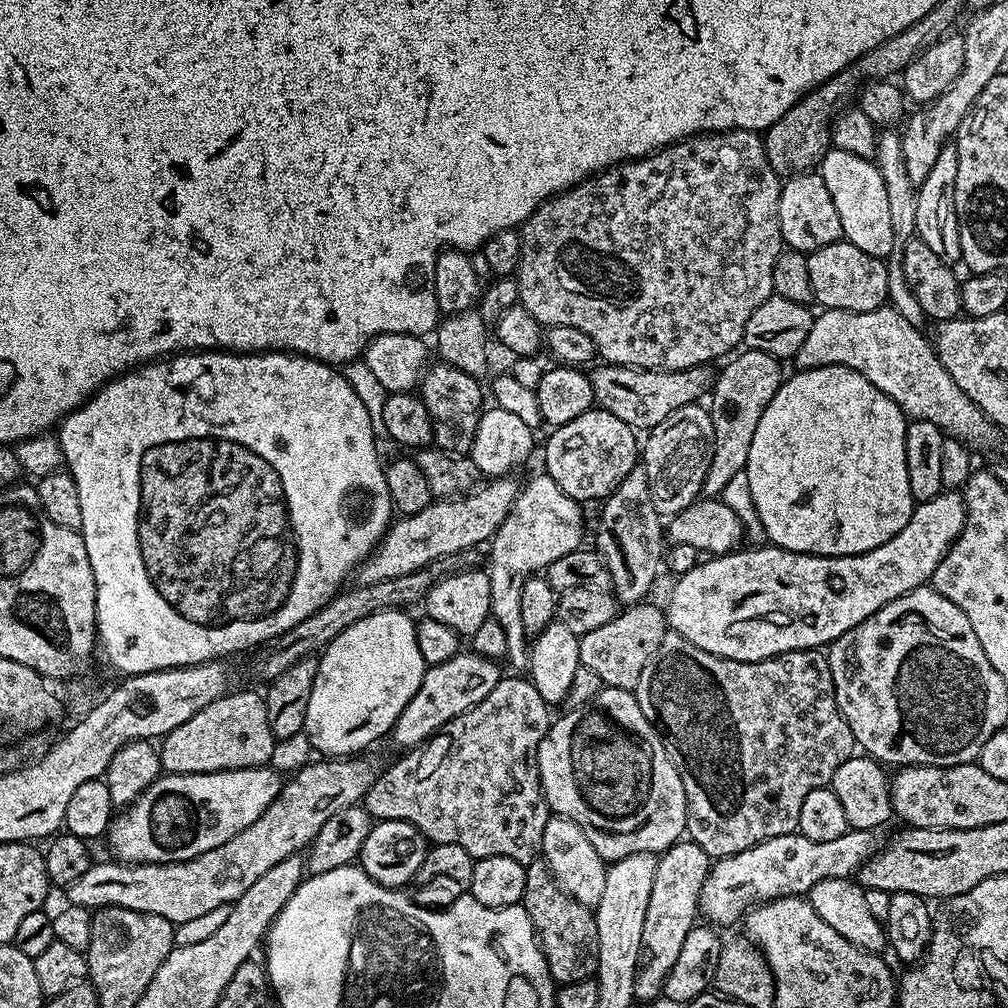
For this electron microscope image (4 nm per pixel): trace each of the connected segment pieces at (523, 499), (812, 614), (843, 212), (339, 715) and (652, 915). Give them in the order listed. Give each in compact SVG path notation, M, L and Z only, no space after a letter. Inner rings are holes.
M546 474L539 475L534 477L528 485L525 483L519 494L516 495L516 504L506 514L502 526L491 538L492 553L489 554L488 565L486 565L486 571L490 578L491 619L496 620L505 631L508 652L506 660L514 667L520 668L516 670L527 669L530 651L530 642L525 636L522 626L522 586L524 581L533 574L543 573L551 564L558 562L558 558L576 551L581 547L583 540L580 539L584 536L584 516L580 513L581 505L574 498L570 498L570 494L566 494L562 490L562 486L558 486L558 482L554 482L554 478L550 478Z
M944 490L941 493L941 496L932 496L929 500L922 501L921 504L919 501L913 507L910 522L906 522L906 526L902 526L902 530L898 534L894 534L894 538L890 538L890 542L882 542L882 546L857 556L811 556L805 552L791 552L785 548L767 546L768 548L746 549L747 547L745 547L743 550L726 552L722 556L701 559L700 563L694 566L694 570L675 577L674 583L676 585L673 586L672 593L668 596L668 604L666 603L668 627L682 638L686 638L686 642L690 642L710 654L721 656L727 660L737 660L743 664L774 658L778 654L786 654L794 650L806 650L807 648L820 650L825 646L830 646L838 638L842 638L842 634L846 634L846 630L854 630L854 626L866 622L866 618L870 618L870 614L882 610L882 606L894 602L894 598L902 598L902 594L915 588L925 587L931 581L938 562L942 562L942 558L950 550L950 546L958 538L958 534L962 534L962 526L966 522L963 495L956 490Z
M829 147L820 160L818 174L822 182L826 182L830 198L834 198L834 210L838 210L838 218L842 222L844 231L843 239L849 240L854 246L858 246L858 250L871 256L891 257L894 252L894 230L890 226L890 202L886 198L886 182L882 182L882 174L875 163L869 158L858 158L858 154Z
M399 608L382 609L382 611L370 614L369 617L362 618L361 621L354 622L352 626L347 626L346 630L342 630L340 634L332 642L328 644L319 657L320 665L318 666L318 674L314 678L314 690L310 690L310 702L306 706L306 722L304 723L304 732L308 740L314 747L328 758L352 758L360 752L363 748L371 746L375 740L380 740L389 735L393 726L396 724L396 719L402 714L402 710L406 706L406 702L410 702L410 698L414 698L414 694L418 690L418 686L424 677L425 662L422 658L422 650L418 646L418 638L416 637L415 619L411 620L407 616L407 611Z
M691 838L681 839L659 853L656 869L651 869L650 902L646 902L646 922L642 922L642 946L634 978L636 1000L661 999L664 983L678 962L686 934L697 927L702 886L708 877L710 858Z

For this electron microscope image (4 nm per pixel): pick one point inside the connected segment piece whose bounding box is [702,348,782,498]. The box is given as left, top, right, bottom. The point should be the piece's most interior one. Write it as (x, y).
(744, 388)

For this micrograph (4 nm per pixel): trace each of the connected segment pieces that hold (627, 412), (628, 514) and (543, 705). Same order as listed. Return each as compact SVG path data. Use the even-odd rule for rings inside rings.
M607 362L601 363L599 366L601 368L593 367L590 372L592 389L596 395L595 403L610 414L622 418L622 422L629 424L633 430L641 430L640 428L651 430L654 426L658 426L658 422L662 422L670 414L674 414L674 410L678 410L687 404L697 403L701 399L700 395L703 392L705 395L709 391L710 385L714 380L713 373L708 373L709 369L704 366L687 368L685 372L662 372L646 368L622 368L618 364L609 364Z
M632 468L601 507L595 549L604 557L617 601L626 606L641 603L661 571L664 553L664 522L650 498L644 468Z
M516 676L510 677L509 680L508 677L500 679L498 686L494 686L494 690L490 690L490 694L486 694L486 698L482 698L482 702L478 702L478 706L466 710L466 714L458 714L458 718L446 722L444 728L425 740L419 748L407 749L401 755L404 756L401 760L394 761L385 772L383 769L377 775L376 781L372 783L362 801L363 808L370 813L373 821L401 820L402 822L410 822L420 831L420 835L424 837L425 841L432 844L457 844L465 848L474 858L505 856L506 858L514 858L523 865L537 859L542 842L542 830L546 830L546 822L550 815L550 809L544 800L544 791L540 788L540 771L538 770L538 746L548 732L550 706L542 698L542 694L538 694L538 690L532 685L531 679L523 679L519 680Z

